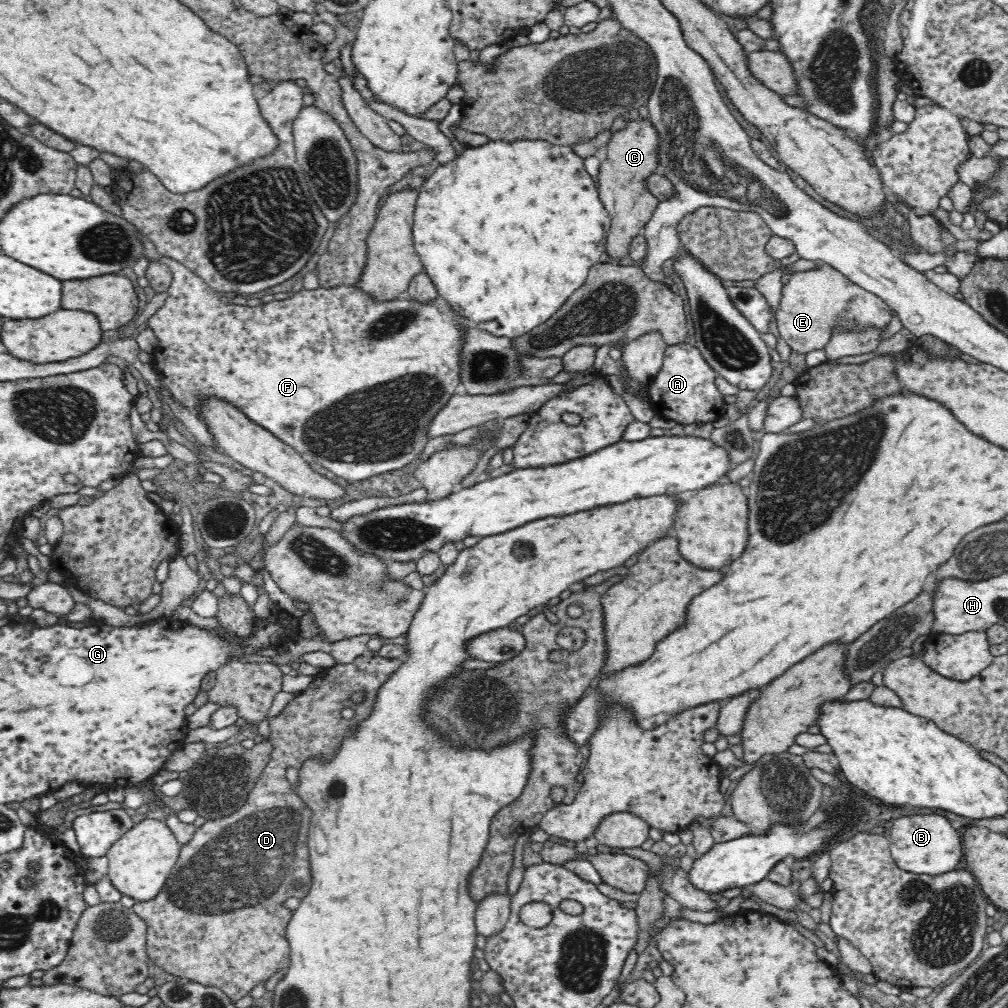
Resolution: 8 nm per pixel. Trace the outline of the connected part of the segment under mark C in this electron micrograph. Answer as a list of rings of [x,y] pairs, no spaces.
[[[632,114],[626,118],[624,128],[612,133],[608,144],[607,159],[600,164],[600,172],[598,180],[596,181],[598,193],[604,208],[608,211],[611,221],[611,227],[608,231],[606,240],[606,251],[614,256],[615,262],[627,257],[629,254],[629,246],[632,239],[644,228],[644,225],[651,219],[651,216],[659,204],[659,200],[650,193],[646,180],[656,172],[656,168],[660,164],[660,133],[656,126],[652,125],[647,117],[640,117],[637,114]]]

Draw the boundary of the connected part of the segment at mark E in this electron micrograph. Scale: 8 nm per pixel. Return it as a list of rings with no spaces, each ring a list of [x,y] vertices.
[[[824,261],[816,262],[812,269],[788,274],[775,314],[780,336],[792,349],[801,353],[824,349],[834,328],[854,333],[866,328],[883,329],[892,316],[894,311],[885,300],[857,286]]]

